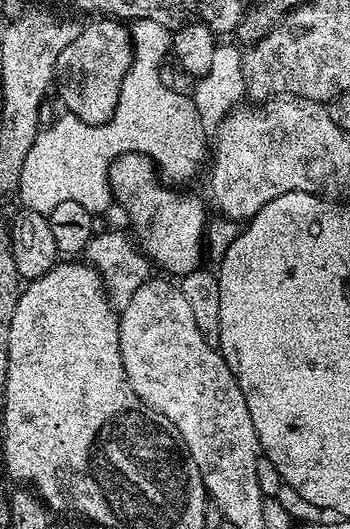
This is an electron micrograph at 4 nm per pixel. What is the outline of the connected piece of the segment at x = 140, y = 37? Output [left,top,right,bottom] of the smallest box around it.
[17,19,209,215]

